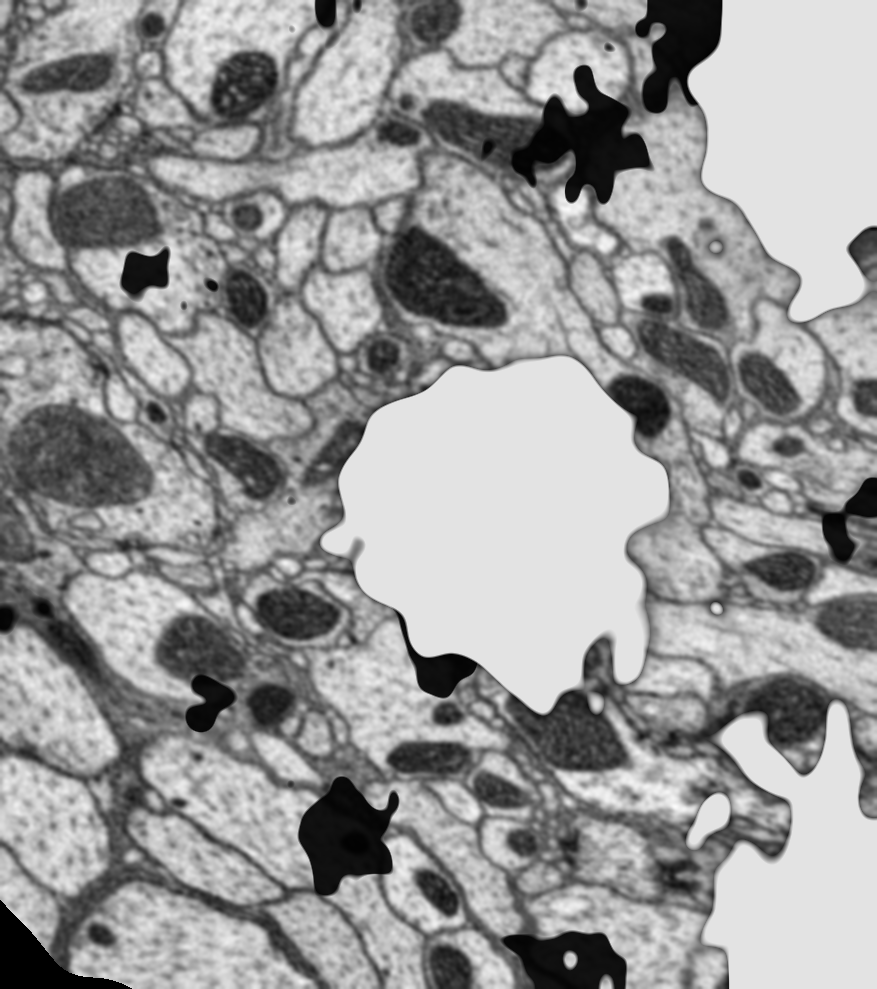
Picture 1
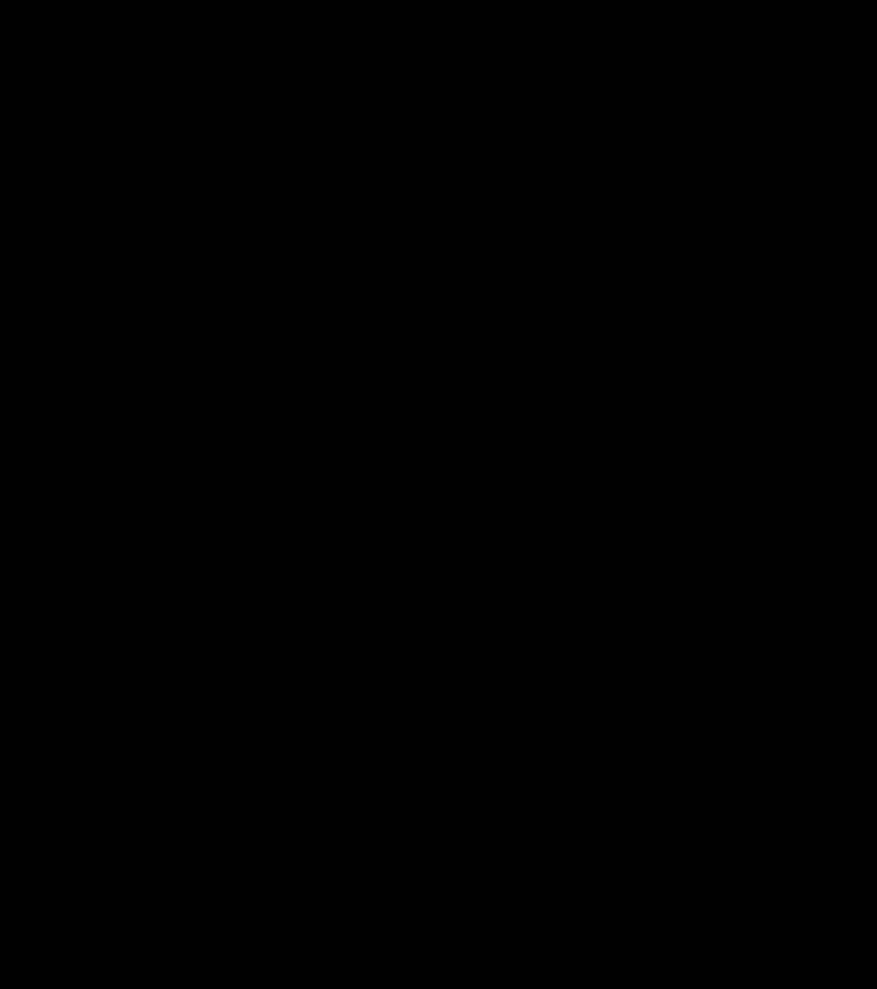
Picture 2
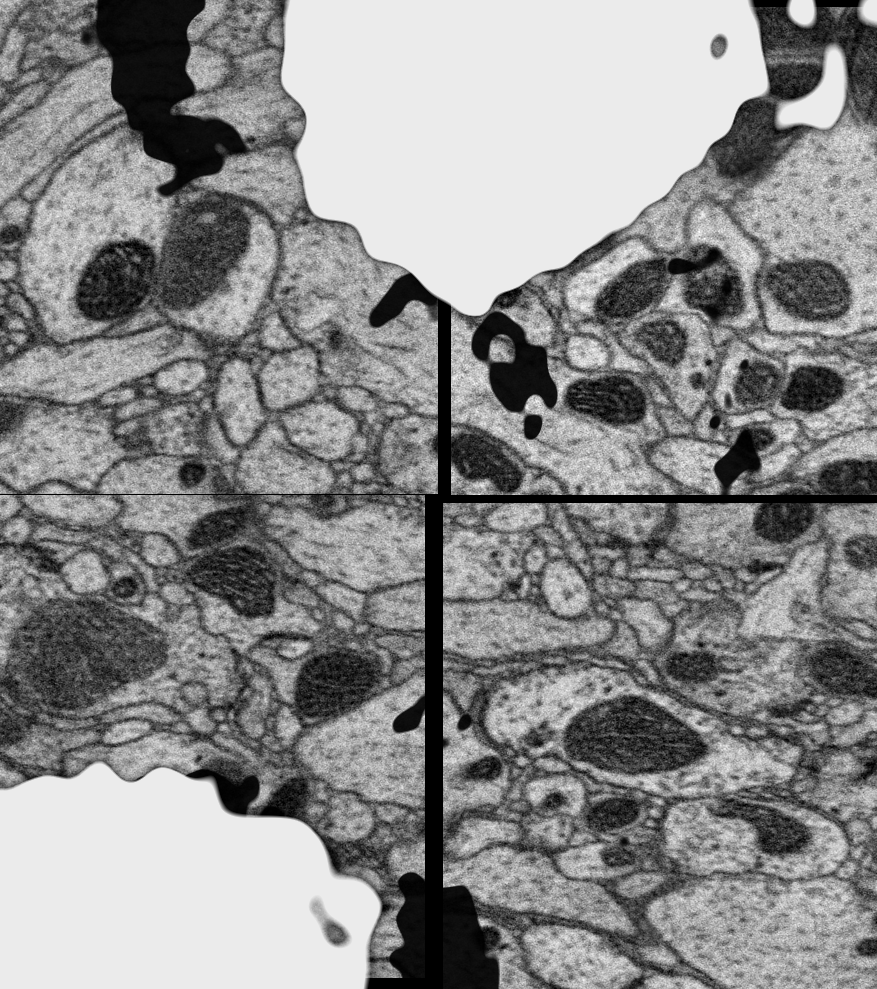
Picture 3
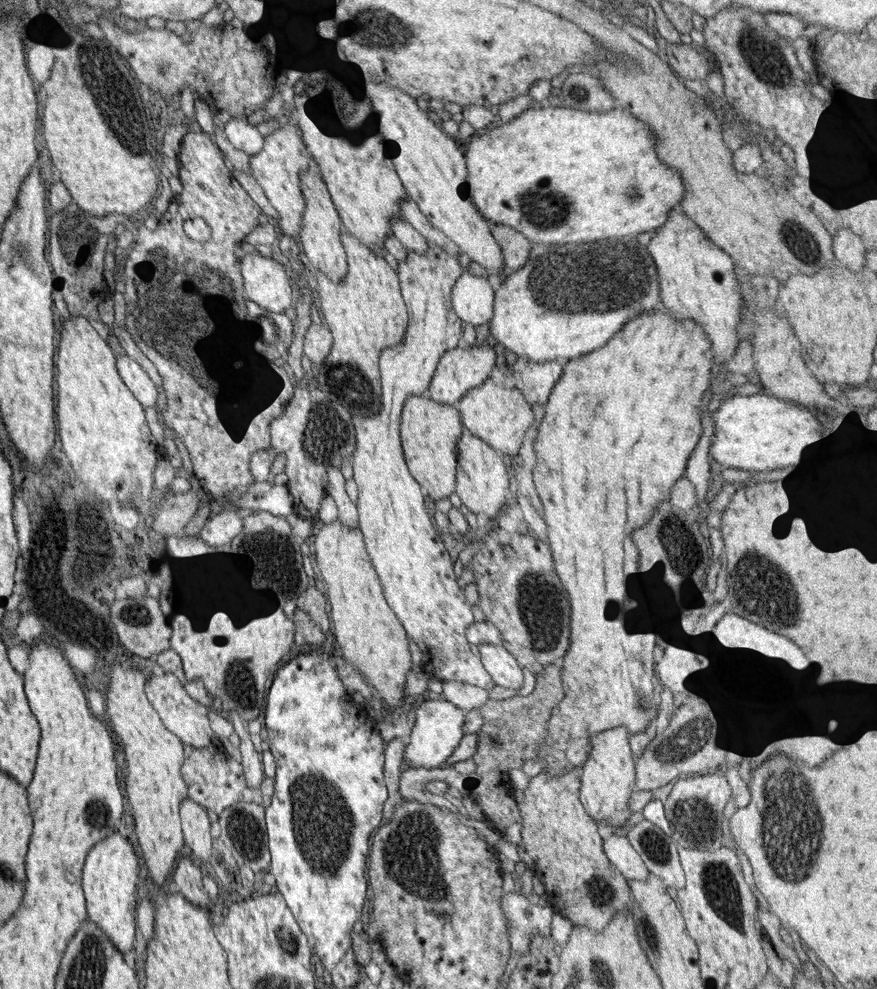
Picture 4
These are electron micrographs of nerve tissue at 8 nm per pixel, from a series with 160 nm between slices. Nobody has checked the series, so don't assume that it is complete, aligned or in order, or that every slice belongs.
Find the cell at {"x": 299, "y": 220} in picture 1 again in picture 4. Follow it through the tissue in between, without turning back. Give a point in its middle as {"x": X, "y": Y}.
{"x": 456, "y": 372}

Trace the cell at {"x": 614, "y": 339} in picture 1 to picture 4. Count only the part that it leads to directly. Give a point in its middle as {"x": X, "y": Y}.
{"x": 677, "y": 668}

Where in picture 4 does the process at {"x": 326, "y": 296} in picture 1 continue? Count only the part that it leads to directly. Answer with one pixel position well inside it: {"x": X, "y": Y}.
{"x": 482, "y": 478}

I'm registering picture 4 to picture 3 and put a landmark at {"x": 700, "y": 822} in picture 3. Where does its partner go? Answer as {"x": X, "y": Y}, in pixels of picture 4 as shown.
{"x": 263, "y": 928}

